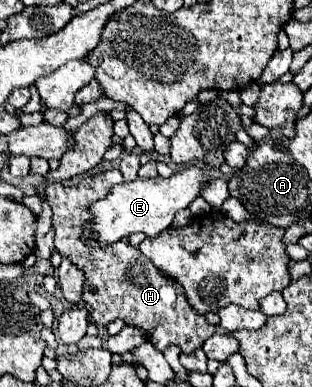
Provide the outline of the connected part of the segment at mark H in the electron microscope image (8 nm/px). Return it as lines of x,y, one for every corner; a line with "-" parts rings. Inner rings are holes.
114,168
110,172
100,172
96,176
86,176
78,184
50,184
50,186
46,186
46,200
52,208
52,228
56,230
56,236
54,236
56,250
60,252
62,258
68,258
70,262
74,262
76,268
80,268
84,272
84,276
86,276
84,302
88,302
86,306
92,308
90,316
92,316
94,324
106,326
106,324
114,322
116,318
120,318
128,326
140,328
148,336
148,342
156,350
164,352
168,346
174,344
174,346
180,348
182,354
190,354
190,352
202,348
206,338
210,338
216,332
216,328
212,324
208,324
204,316
198,316
198,314
194,314
194,310
190,310
190,304
186,300
186,294
182,292
182,286
178,286
178,282
166,278
156,266
150,266
150,262
146,262
146,258
142,258
142,252
128,244
128,238
124,238
122,242
114,242
114,246
102,246
98,250
90,250
78,238
82,222
86,222
86,218
90,218
90,214
88,214
90,202
96,202
96,200
104,198
110,192
112,186
122,184
122,182
124,182
124,178
122,178
120,170

